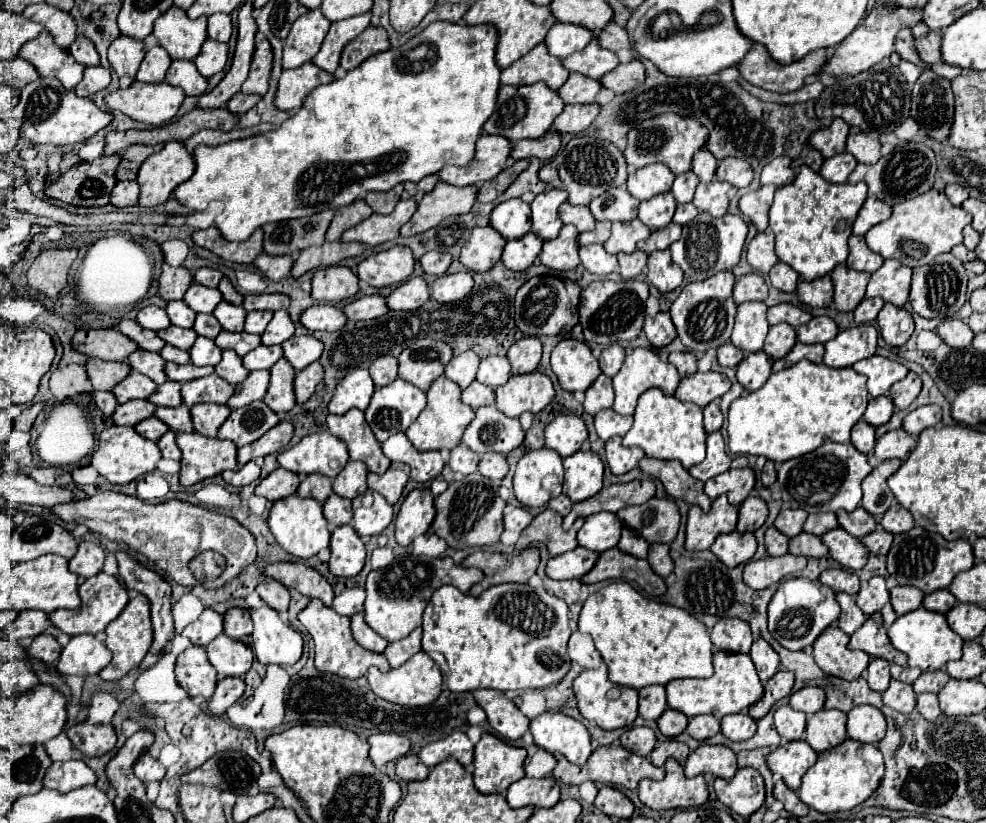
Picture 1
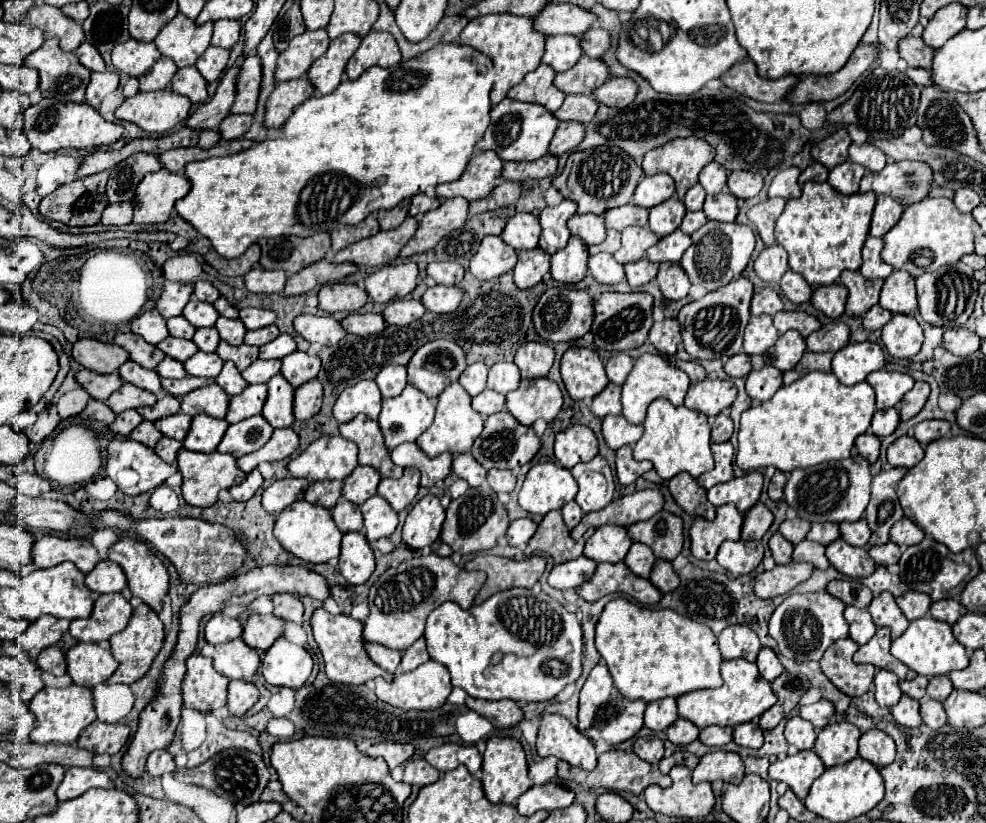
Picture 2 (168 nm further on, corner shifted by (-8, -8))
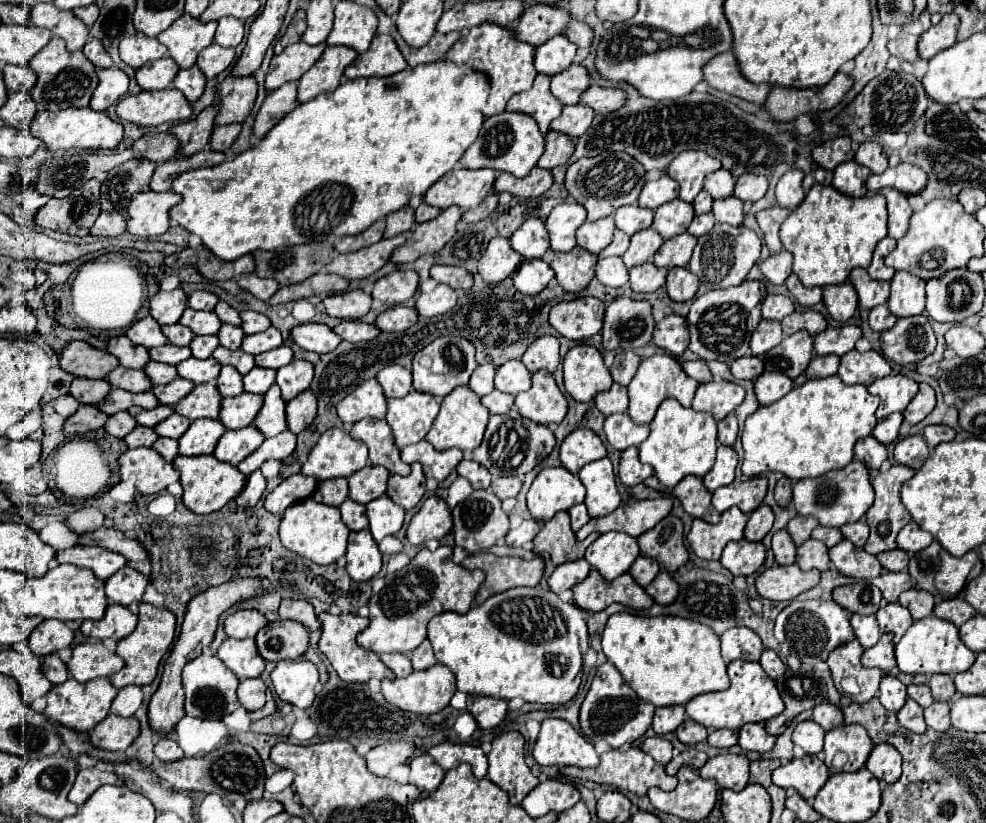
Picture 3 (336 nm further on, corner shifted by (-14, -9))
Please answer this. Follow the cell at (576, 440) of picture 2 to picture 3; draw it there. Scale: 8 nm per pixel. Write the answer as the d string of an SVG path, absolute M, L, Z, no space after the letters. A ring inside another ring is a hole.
M588 428L570 432L560 444L560 462L566 470L576 474L584 464L606 456L602 440Z

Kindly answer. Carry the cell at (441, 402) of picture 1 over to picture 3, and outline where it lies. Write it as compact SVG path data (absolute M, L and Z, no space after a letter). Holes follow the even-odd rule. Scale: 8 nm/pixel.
M460 386L460 388L456 388L452 394L448 394L442 400L440 412L438 412L438 416L436 416L430 432L426 434L426 440L436 450L446 450L446 448L474 450L482 442L486 424L488 424L488 410L482 406L480 398L468 386Z

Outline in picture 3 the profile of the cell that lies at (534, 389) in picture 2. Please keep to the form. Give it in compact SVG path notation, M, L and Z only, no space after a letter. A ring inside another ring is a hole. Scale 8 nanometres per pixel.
M546 370L532 374L532 388L516 396L518 412L538 424L562 422L568 412L568 402L554 382L554 376Z

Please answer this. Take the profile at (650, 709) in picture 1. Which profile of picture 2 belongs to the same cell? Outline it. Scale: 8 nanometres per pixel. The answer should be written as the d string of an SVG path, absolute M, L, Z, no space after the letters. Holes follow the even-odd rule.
M666 697L660 701L648 703L646 715L644 715L644 725L652 731L660 731L660 729L666 729L668 725L672 725L672 721L676 721L676 719L678 719L676 699Z

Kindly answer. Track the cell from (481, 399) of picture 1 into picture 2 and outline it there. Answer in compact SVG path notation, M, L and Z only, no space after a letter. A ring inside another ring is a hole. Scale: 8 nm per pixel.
M484 389L476 397L472 397L472 409L478 411L482 415L482 419L486 419L492 413L498 413L504 409L504 395L490 391L490 389Z

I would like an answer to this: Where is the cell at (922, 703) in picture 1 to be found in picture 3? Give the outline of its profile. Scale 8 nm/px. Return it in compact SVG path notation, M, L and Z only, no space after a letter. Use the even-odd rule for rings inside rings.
M932 702L924 710L924 720L926 720L928 728L932 728L936 732L946 732L950 728L950 708L948 708L948 702Z

